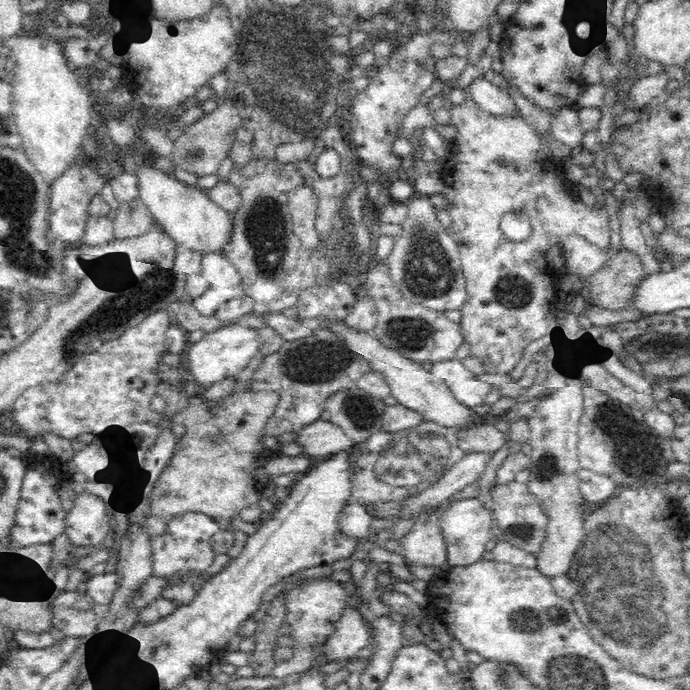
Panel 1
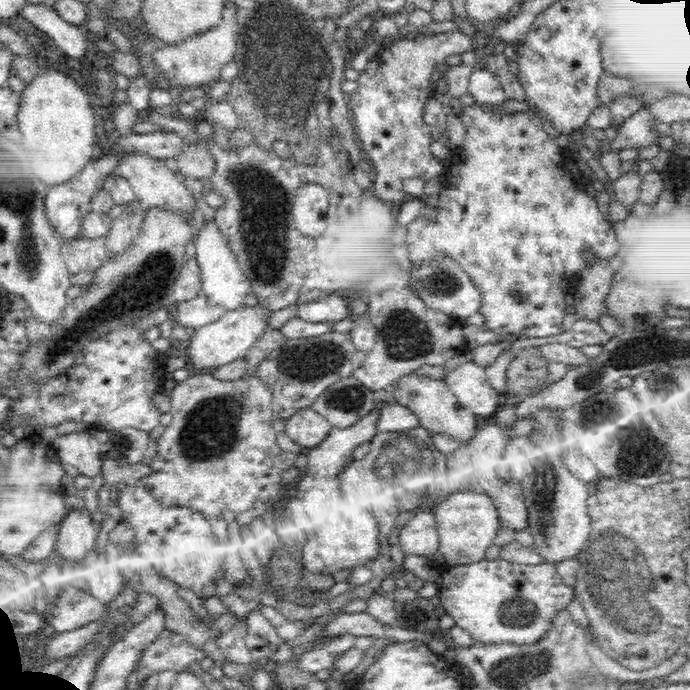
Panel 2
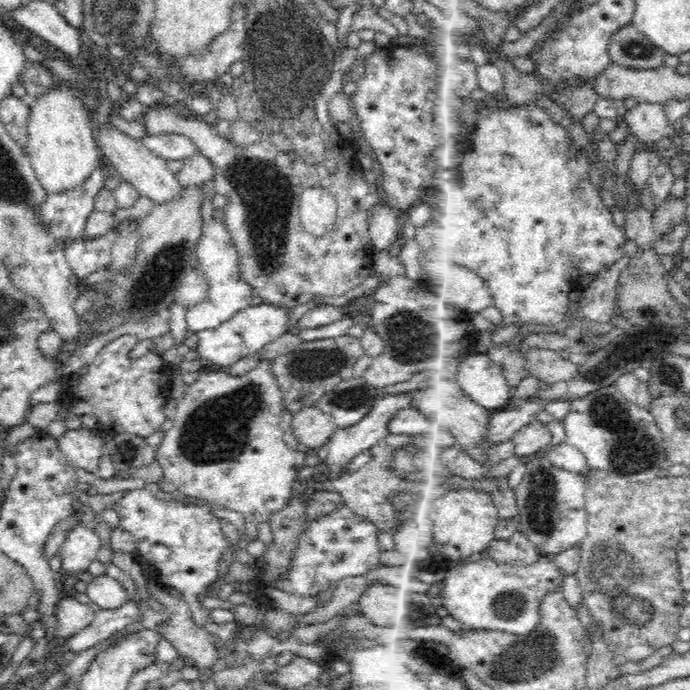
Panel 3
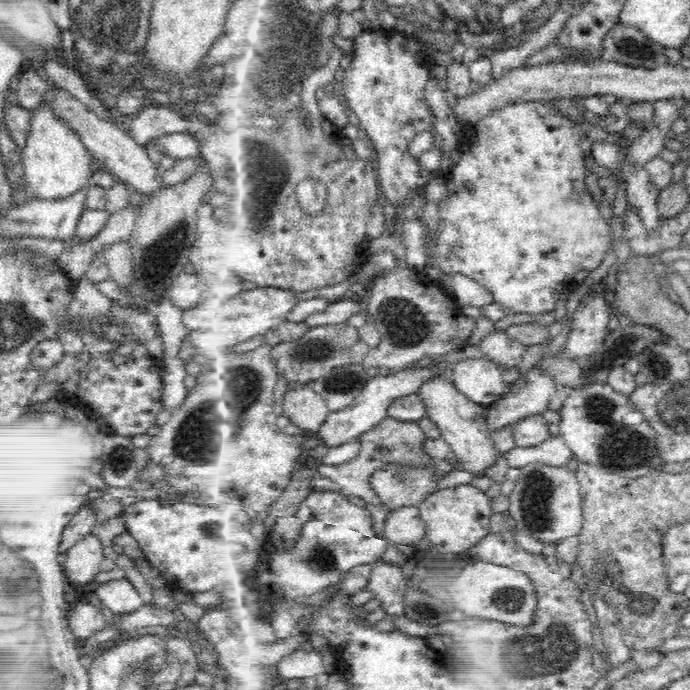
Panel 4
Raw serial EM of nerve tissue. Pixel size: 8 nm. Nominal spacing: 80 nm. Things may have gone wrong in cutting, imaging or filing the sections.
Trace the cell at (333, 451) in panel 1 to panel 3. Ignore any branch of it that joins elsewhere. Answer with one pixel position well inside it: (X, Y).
(313, 428)

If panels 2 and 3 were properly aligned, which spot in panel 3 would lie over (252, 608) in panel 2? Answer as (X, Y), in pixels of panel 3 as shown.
(247, 615)

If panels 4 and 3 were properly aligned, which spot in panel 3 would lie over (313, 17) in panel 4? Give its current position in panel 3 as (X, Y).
(320, 30)

